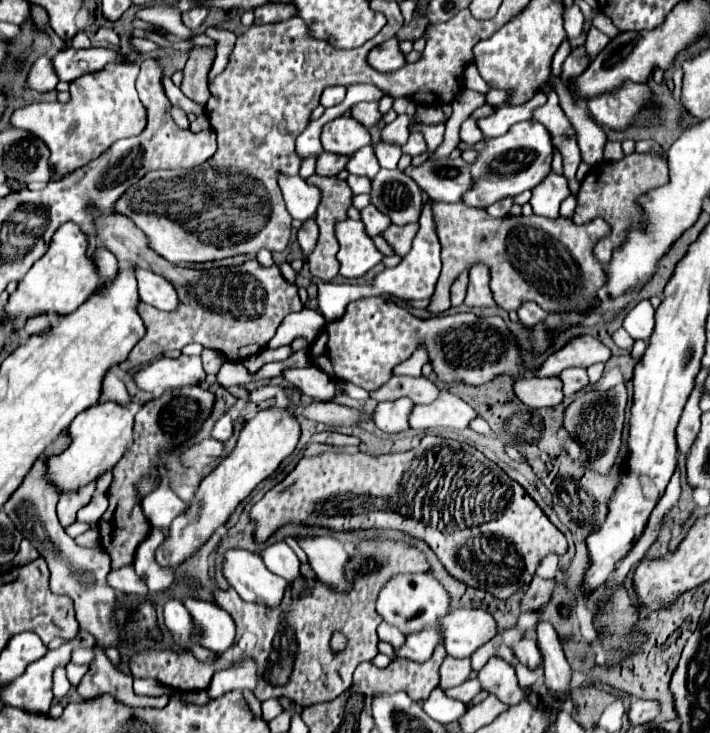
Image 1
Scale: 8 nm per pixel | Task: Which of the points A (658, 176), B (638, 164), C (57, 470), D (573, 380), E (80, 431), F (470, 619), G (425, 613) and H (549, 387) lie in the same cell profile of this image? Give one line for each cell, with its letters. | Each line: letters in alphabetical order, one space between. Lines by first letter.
A B
C E
D
F
G
H

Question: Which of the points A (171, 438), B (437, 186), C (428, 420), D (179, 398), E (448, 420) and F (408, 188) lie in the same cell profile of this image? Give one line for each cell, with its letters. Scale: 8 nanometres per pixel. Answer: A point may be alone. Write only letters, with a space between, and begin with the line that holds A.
A D
B
C E
F

